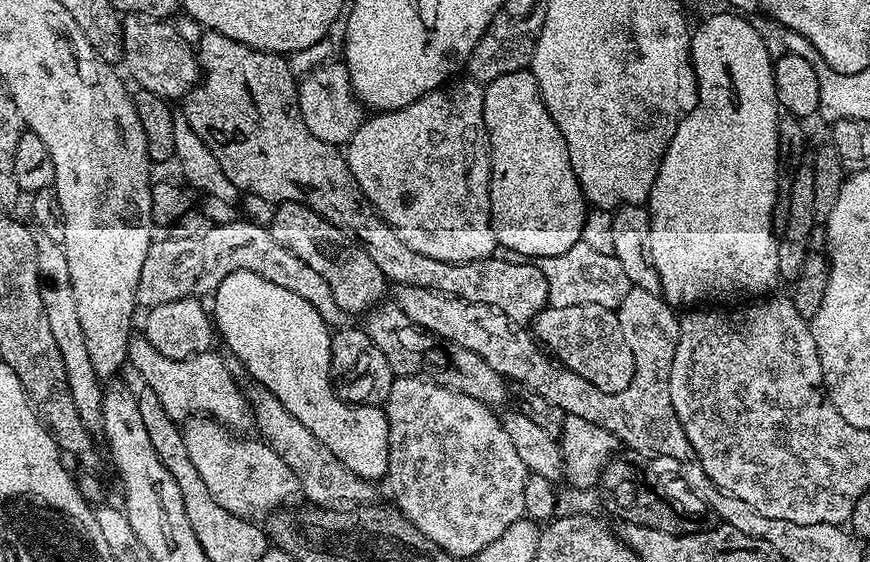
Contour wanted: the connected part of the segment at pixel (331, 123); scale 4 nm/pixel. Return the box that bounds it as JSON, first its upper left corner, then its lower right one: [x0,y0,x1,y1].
[296,62,366,145]

